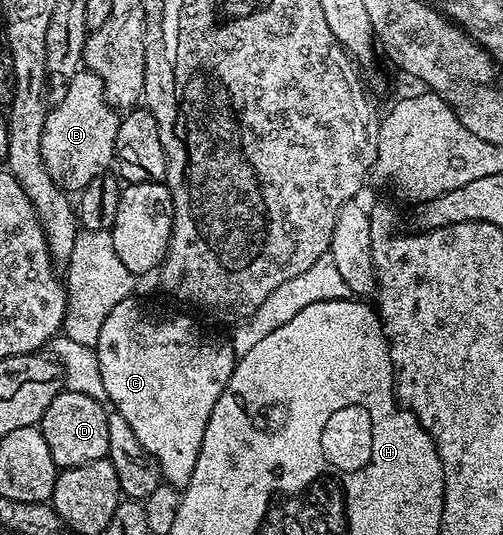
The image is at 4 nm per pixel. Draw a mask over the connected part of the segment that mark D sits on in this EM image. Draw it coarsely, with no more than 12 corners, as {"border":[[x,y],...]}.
{"border":[[63,390],[39,427],[58,469],[108,457],[106,405]]}

